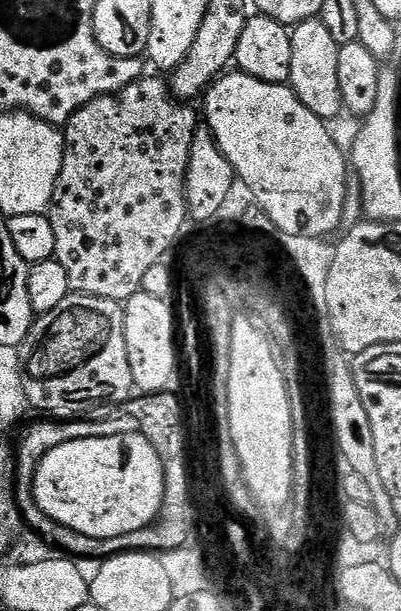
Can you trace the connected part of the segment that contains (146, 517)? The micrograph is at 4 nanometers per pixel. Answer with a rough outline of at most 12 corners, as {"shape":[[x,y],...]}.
{"shape":[[142,434],[74,439],[41,458],[38,507],[105,541],[145,532],[164,467]]}

